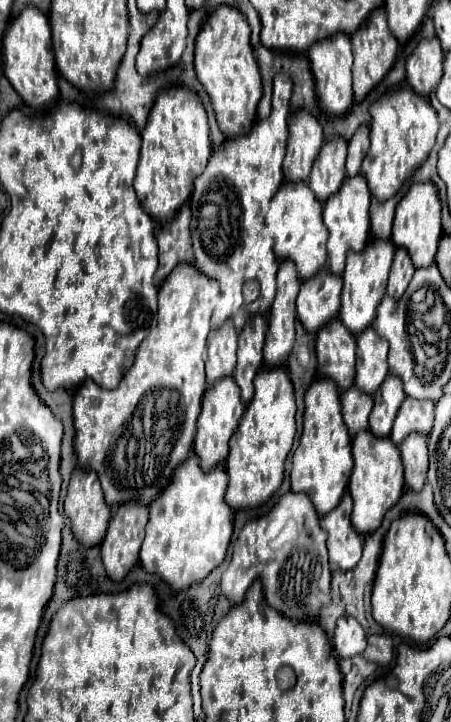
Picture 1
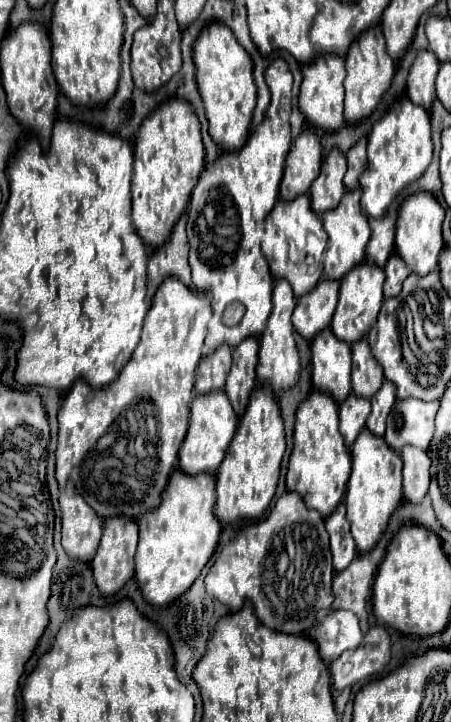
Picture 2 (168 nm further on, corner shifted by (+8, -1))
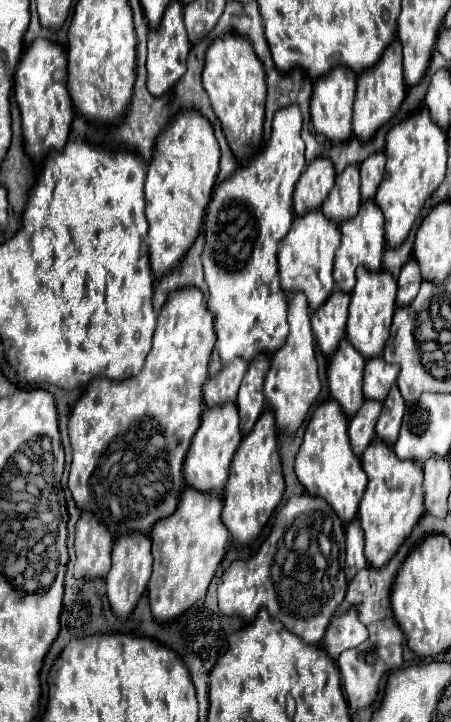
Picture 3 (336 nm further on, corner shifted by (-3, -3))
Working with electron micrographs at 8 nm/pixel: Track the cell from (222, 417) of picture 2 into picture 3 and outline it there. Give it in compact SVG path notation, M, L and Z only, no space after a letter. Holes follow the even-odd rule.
M223 404L223 408L207 408L203 412L203 420L199 430L193 436L191 448L185 458L183 476L187 484L199 492L221 494L229 476L229 466L233 460L233 454L241 442L241 430L239 430L239 412L235 404Z

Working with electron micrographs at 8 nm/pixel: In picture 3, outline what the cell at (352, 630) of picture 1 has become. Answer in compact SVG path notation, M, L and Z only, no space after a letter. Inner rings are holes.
M355 608L347 610L341 616L335 616L333 626L335 630L329 630L323 640L323 648L333 660L337 660L343 650L359 646L363 640L367 640L367 628L359 620L359 614Z

